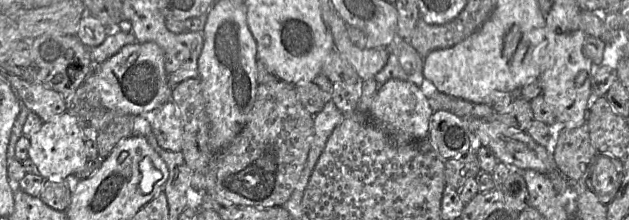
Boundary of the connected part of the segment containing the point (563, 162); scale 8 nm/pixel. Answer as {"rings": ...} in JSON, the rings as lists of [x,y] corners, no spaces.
{"rings":[[[584,123],[561,131],[553,155],[557,169],[570,181],[578,182],[598,153],[591,142],[588,125]]]}

